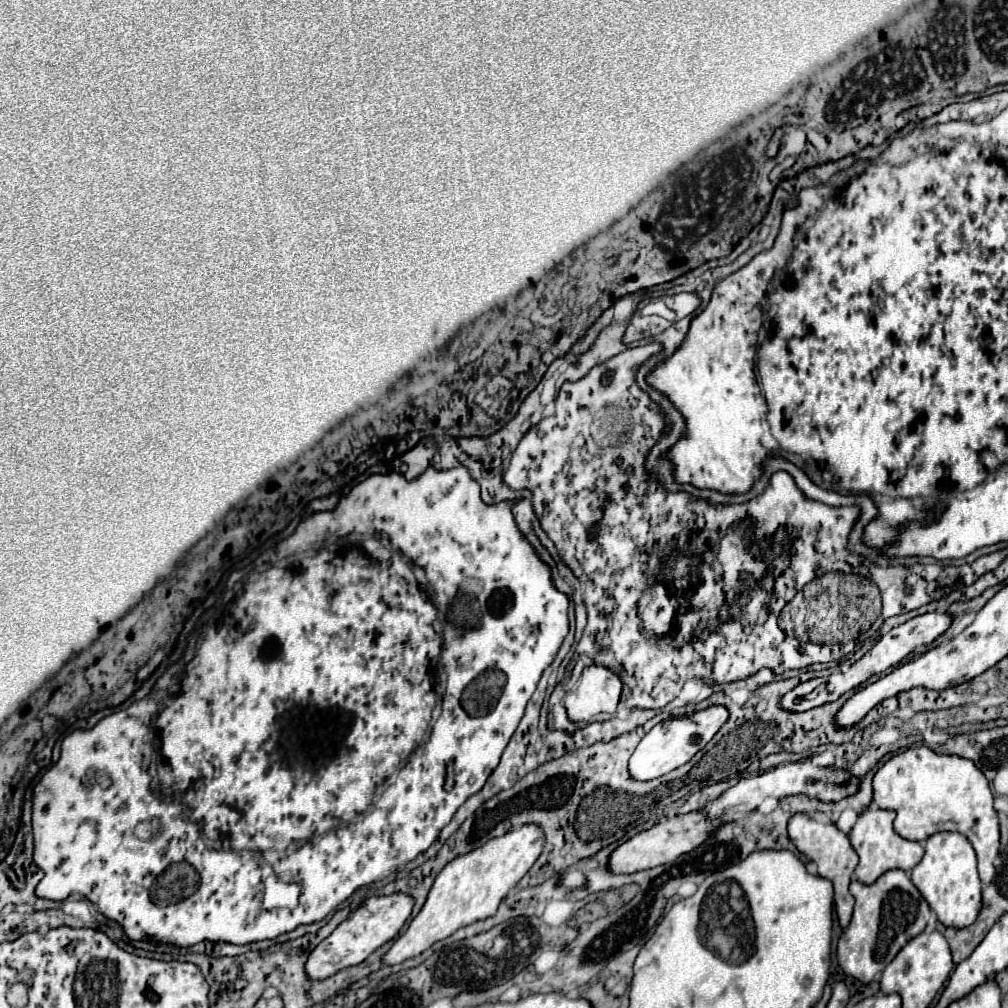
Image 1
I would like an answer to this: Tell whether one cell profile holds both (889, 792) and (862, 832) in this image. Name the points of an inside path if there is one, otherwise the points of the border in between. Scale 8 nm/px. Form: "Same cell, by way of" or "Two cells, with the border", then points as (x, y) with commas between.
Two cells, with the border (873, 804), (879, 808), (896, 812), (893, 826), (899, 836), (907, 840), (923, 842)

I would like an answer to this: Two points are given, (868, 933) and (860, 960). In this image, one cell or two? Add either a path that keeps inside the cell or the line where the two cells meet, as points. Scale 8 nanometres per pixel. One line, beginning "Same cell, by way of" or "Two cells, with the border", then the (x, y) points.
Same cell, by way of (867, 948)

